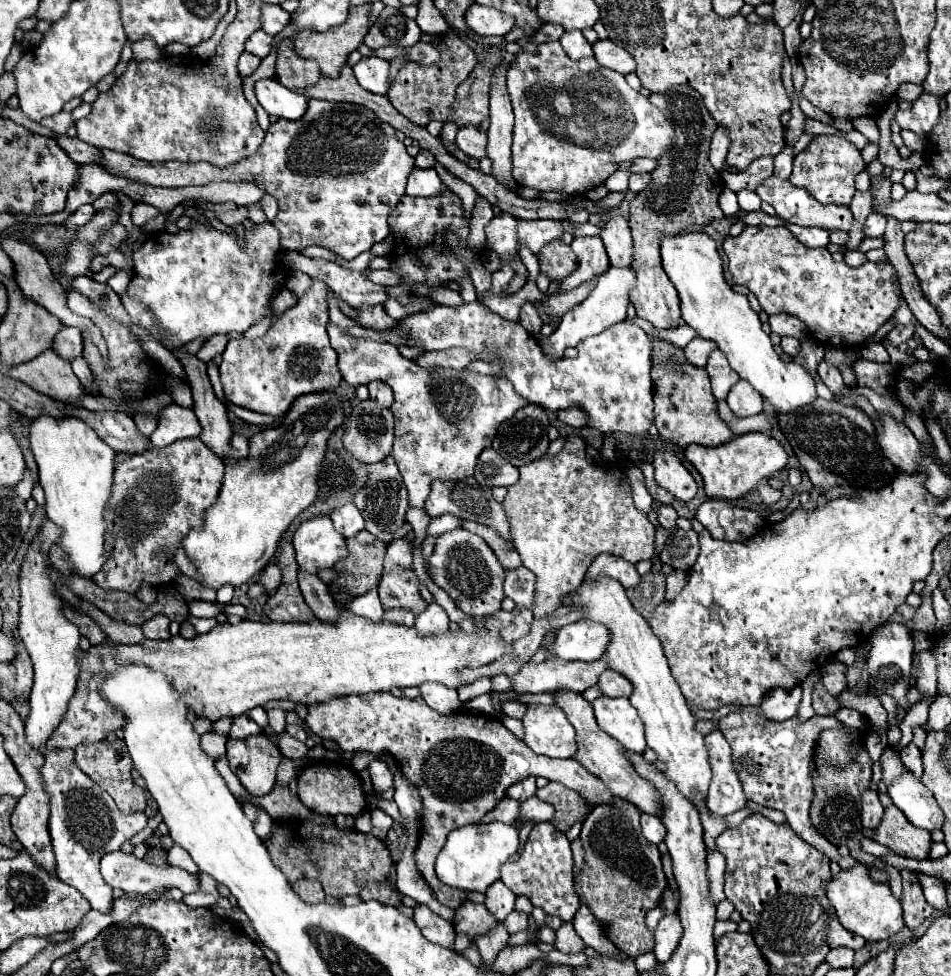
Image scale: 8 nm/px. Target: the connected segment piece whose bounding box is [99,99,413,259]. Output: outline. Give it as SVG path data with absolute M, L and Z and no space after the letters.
M309 99L307 111L299 121L279 119L267 129L263 145L253 157L247 157L235 165L219 169L211 163L145 163L125 153L101 149L99 165L117 177L137 181L153 187L187 187L209 185L213 181L251 181L263 187L279 203L279 213L273 219L281 233L281 247L289 251L301 251L309 245L327 247L343 259L353 259L363 251L369 251L375 243L389 235L387 217L399 199L405 195L407 177L413 169L413 157L407 155L405 145L397 139L395 129L381 121L371 109L353 103L329 103L321 99Z

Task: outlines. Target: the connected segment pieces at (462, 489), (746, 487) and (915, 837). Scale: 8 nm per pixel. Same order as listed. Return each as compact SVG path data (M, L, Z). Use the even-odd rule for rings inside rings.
M469 477L469 479L463 479L463 481L435 481L431 485L431 493L429 493L427 501L425 501L425 511L431 517L439 517L439 515L451 513L451 515L457 515L459 519L471 519L471 521L483 523L483 525L495 529L501 537L505 537L505 541L509 541L509 543L513 541L503 505L497 503L495 497L491 495L491 489L489 487L481 487L475 481L475 477Z
M765 433L735 435L733 439L717 447L689 445L685 449L685 459L701 473L707 497L715 499L737 499L747 491L751 491L761 479L781 471L787 465L785 449Z
M895 805L885 809L883 821L875 829L873 839L903 857L913 857L913 859L929 857L929 843L931 843L929 831L913 827Z

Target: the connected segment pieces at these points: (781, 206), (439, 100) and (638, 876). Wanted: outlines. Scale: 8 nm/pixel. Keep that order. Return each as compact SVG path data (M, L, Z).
M769 177L759 189L757 195L771 203L777 211L779 217L783 217L789 223L797 223L797 225L807 225L807 227L821 227L827 231L849 231L853 225L853 213L849 207L841 207L841 205L821 205L817 199L813 199L805 189L793 187L789 181L779 181L777 177Z
M439 35L435 37L435 45L441 51L441 61L435 65L415 65L415 63L405 63L395 81L391 83L391 89L387 93L391 105L405 115L409 121L425 127L429 121L438 120L444 123L450 121L452 113L451 105L455 101L455 89L459 87L461 81L467 79L471 69L475 67L477 59L475 53L469 49L469 45L461 37L449 37L449 35Z
M615 797L611 805L595 805L585 817L581 829L581 841L585 847L585 865L577 877L575 891L593 915L603 923L607 937L629 957L653 951L653 933L645 927L645 913L653 909L667 879L661 867L661 853L657 845L645 841L639 827L641 811Z

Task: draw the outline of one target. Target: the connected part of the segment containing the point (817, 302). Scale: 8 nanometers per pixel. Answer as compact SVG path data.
M745 227L741 235L737 237L725 237L723 241L723 251L729 257L729 271L735 279L737 285L747 287L751 293L757 295L761 307L765 313L789 313L799 317L811 337L827 347L841 347L841 349L851 349L861 343L869 335L875 333L895 313L899 301L899 283L897 275L887 275L889 263L865 263L863 267L847 267L845 263L835 263L831 253L821 247L821 249L809 249L801 245L787 227Z

